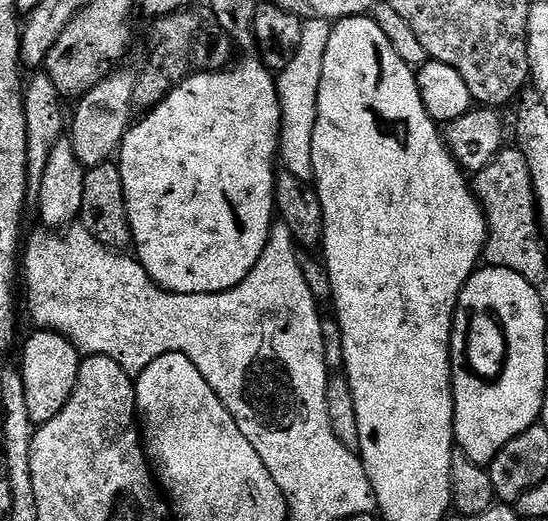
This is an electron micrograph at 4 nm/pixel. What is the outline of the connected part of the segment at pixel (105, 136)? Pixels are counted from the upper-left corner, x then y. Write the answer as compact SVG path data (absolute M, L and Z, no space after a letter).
M123 69L112 70L104 76L96 87L89 89L78 100L79 103L75 107L75 116L69 119L69 138L73 145L73 153L77 153L80 163L84 168L90 169L108 162L118 152L123 139L127 135L129 128L132 126L131 111L133 112L133 104L135 102L135 80L136 72L119 71Z

